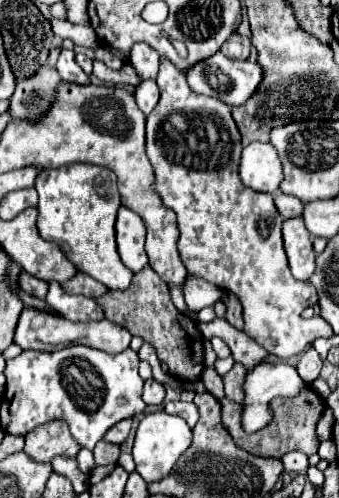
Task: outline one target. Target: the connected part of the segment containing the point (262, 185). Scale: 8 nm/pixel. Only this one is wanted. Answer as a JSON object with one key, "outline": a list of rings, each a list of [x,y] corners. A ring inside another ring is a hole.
{"outline":[[[250,143],[242,151],[242,183],[254,191],[274,193],[284,179],[282,161],[270,143]]]}

